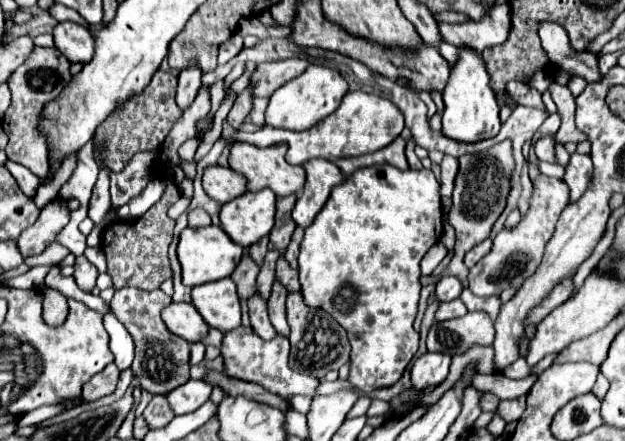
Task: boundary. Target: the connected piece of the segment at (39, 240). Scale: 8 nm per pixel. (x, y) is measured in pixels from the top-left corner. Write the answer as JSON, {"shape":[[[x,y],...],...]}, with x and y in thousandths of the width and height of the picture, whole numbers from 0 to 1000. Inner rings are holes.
{"shape":[[[83,451],[58,497],[51,515],[45,515],[32,537],[29,537],[29,560],[38,583],[45,578],[64,578],[86,542],[93,528],[106,515],[112,501],[112,469],[106,451]]]}

